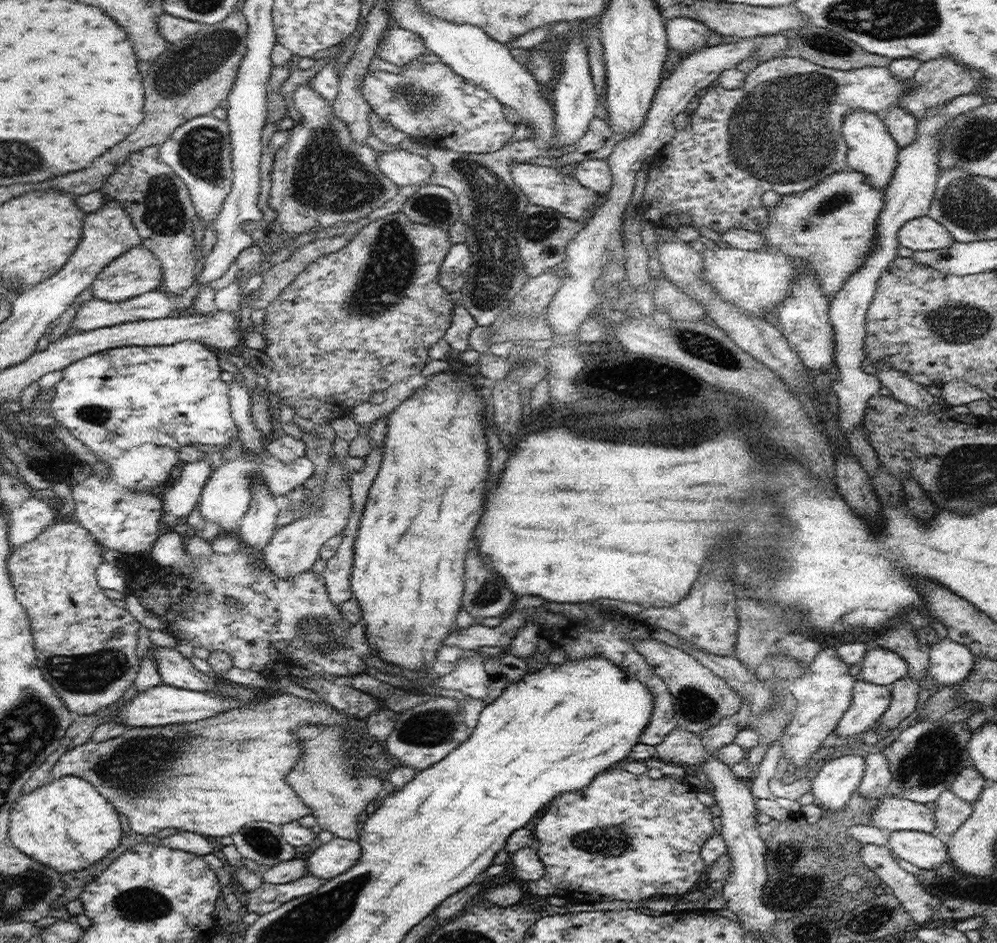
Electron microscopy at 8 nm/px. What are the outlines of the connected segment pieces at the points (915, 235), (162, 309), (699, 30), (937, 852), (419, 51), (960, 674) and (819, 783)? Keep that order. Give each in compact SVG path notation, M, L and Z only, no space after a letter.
M921 216L906 222L898 231L899 244L910 250L936 250L955 243L951 232L930 216Z
M198 283L191 284L184 292L175 295L169 295L163 289L152 290L136 296L130 300L123 300L122 302L108 302L94 297L88 303L77 302L77 315L72 321L73 327L81 331L89 331L97 328L104 328L114 326L115 324L122 324L123 322L136 322L137 320L156 320L158 318L168 318L172 312L180 312L182 315L191 313L195 296L199 294Z
M676 17L665 22L666 36L669 49L678 50L680 56L684 53L692 55L699 49L706 47L706 40L712 31L698 20Z
M894 831L888 839L887 847L895 857L926 870L938 868L949 856L946 843L932 833L922 831Z
M393 24L380 41L376 57L402 67L426 53L424 39L417 32Z
M945 637L930 648L928 671L939 686L962 683L973 669L975 655L965 644Z
M850 751L826 760L816 777L811 780L815 803L833 811L842 810L852 793L860 786L864 773L863 753Z

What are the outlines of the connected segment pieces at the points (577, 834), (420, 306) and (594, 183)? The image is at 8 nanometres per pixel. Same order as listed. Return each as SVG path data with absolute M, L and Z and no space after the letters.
M612 768L612 770L602 772L600 776L596 776L592 780L592 784L586 790L566 792L566 794L562 792L562 796L554 798L548 804L548 810L544 812L544 815L538 820L536 826L534 826L533 833L537 840L536 851L545 871L542 878L525 882L526 889L540 896L561 896L569 899L570 902L580 903L592 901L608 902L609 900L632 900L632 902L636 902L636 900L650 898L654 894L674 896L676 894L688 893L690 888L694 888L694 884L704 879L707 866L700 856L701 848L708 839L716 834L710 807L705 806L698 800L698 797L696 797L697 792L686 779L676 781L676 779L664 775L660 779L652 779L648 773L632 774L632 772L622 770L622 768Z
M399 211L374 220L358 230L349 243L338 252L319 256L267 306L265 329L262 332L267 342L264 351L274 363L271 373L267 376L268 390L271 395L276 395L296 410L292 422L302 432L313 434L321 424L329 427L331 420L346 422L352 409L361 402L368 402L373 392L381 390L385 394L391 384L408 380L410 376L420 373L428 364L431 360L428 351L443 338L451 325L454 304L450 293L439 283L439 270L452 245L447 230L413 222L407 214Z
M599 158L575 163L573 176L586 188L597 192L599 196L607 196L611 189L611 172L607 159Z

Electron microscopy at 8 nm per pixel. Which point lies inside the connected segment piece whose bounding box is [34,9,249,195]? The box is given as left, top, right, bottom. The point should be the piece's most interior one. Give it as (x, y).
(191, 78)

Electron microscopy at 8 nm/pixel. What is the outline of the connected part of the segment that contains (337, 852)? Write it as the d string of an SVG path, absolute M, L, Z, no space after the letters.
M334 837L314 850L306 861L307 872L328 881L350 870L362 856L362 850L357 840Z

